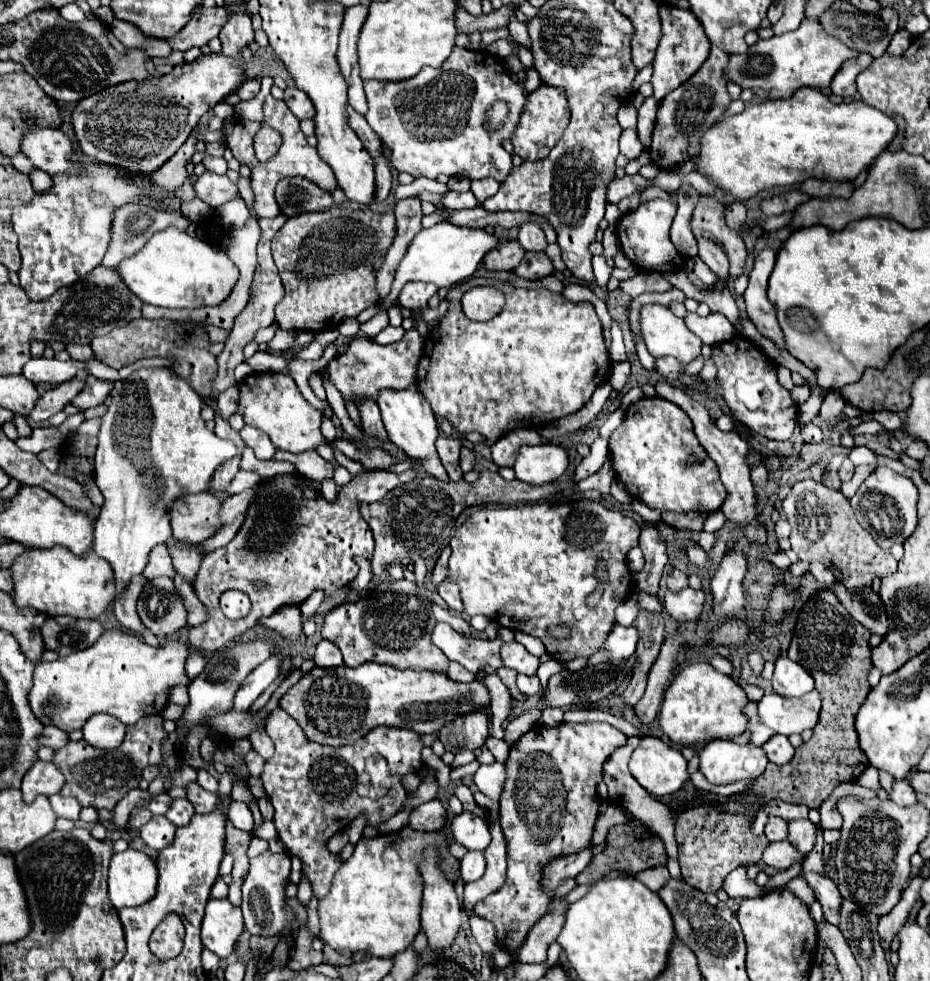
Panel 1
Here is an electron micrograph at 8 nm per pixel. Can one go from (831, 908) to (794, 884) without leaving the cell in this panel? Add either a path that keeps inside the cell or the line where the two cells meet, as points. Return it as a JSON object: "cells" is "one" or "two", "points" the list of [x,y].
{"cells":"two","points":[[802,874],[802,876],[805,876],[807,883],[809,883],[809,885],[811,886],[811,889],[813,889],[816,900]]}

